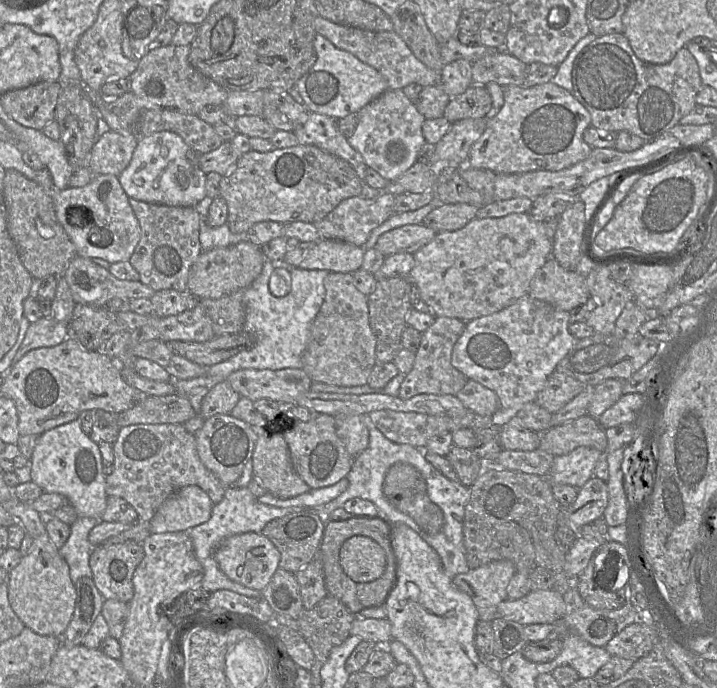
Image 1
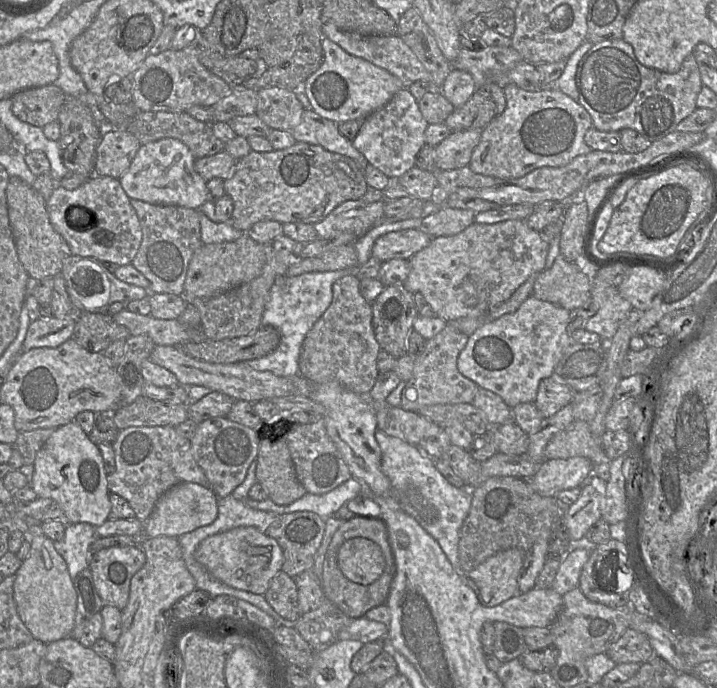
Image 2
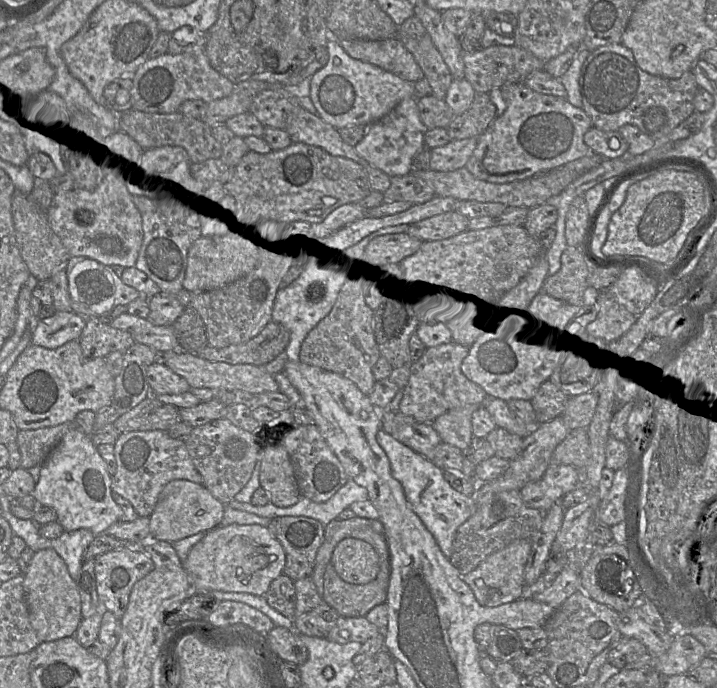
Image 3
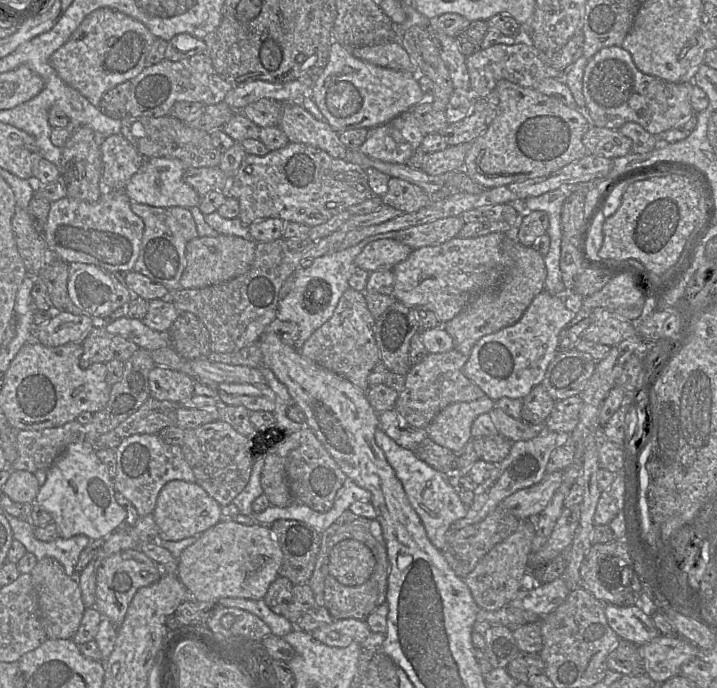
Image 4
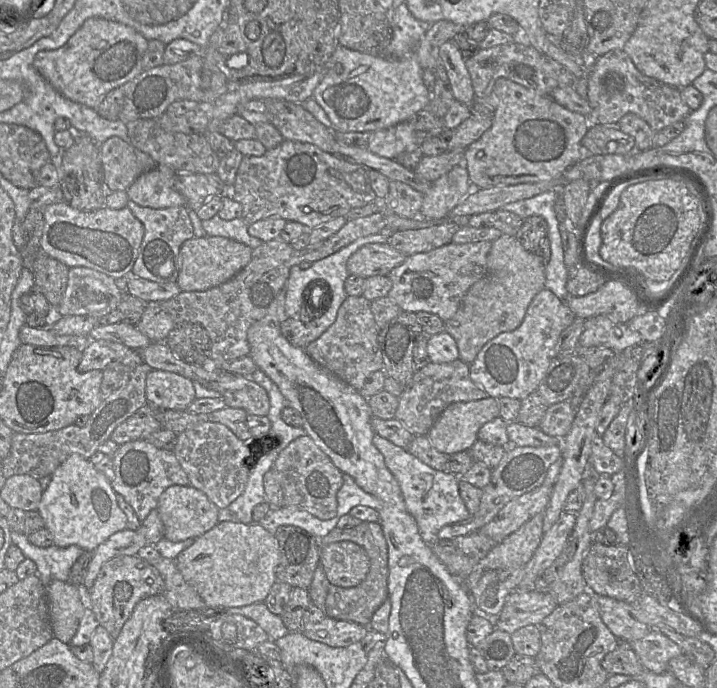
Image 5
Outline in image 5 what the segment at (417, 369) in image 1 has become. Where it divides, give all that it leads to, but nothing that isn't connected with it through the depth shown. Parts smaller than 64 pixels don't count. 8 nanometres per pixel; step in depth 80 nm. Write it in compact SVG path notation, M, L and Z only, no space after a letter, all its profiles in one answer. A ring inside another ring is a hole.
M459 358L448 363L429 362L416 370L398 397L395 418L414 436L427 436L436 419L450 404L487 398L488 394L471 380L469 365Z

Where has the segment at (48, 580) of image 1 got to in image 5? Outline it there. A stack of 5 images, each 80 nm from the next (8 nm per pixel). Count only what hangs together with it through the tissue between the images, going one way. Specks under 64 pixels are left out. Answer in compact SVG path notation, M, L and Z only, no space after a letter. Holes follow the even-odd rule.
M53 580L45 590L53 636L70 645L85 610L79 588L70 582Z

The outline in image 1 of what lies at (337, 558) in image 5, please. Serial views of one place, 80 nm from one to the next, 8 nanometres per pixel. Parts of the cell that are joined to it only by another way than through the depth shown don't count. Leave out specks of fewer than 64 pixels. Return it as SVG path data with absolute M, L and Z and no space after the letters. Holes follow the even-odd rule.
M356 535L347 539L340 549L340 564L355 583L373 582L386 571L383 548L372 538Z

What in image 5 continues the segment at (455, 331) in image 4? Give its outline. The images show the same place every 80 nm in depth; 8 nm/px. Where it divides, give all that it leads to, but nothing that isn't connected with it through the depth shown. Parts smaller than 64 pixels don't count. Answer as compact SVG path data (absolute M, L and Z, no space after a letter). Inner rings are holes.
M502 234L494 240L486 274L467 291L455 315L445 321L445 331L455 340L459 358L471 364L488 341L518 328L531 301L545 286L546 266L535 252L525 249L518 237Z

